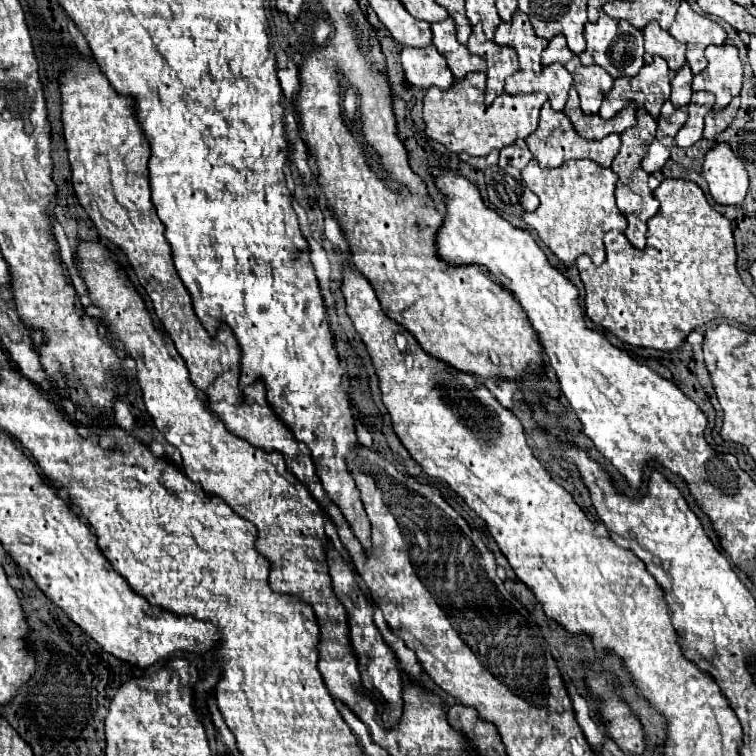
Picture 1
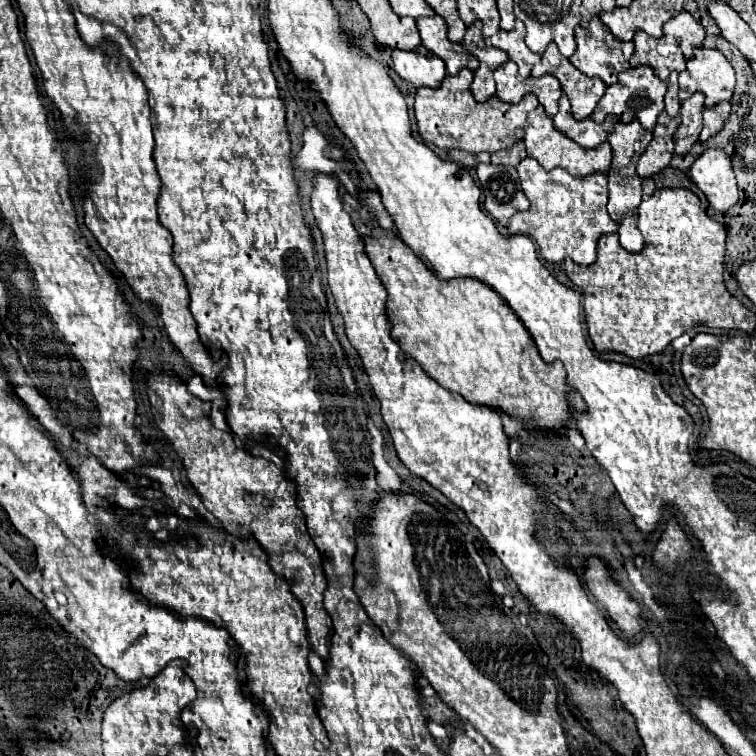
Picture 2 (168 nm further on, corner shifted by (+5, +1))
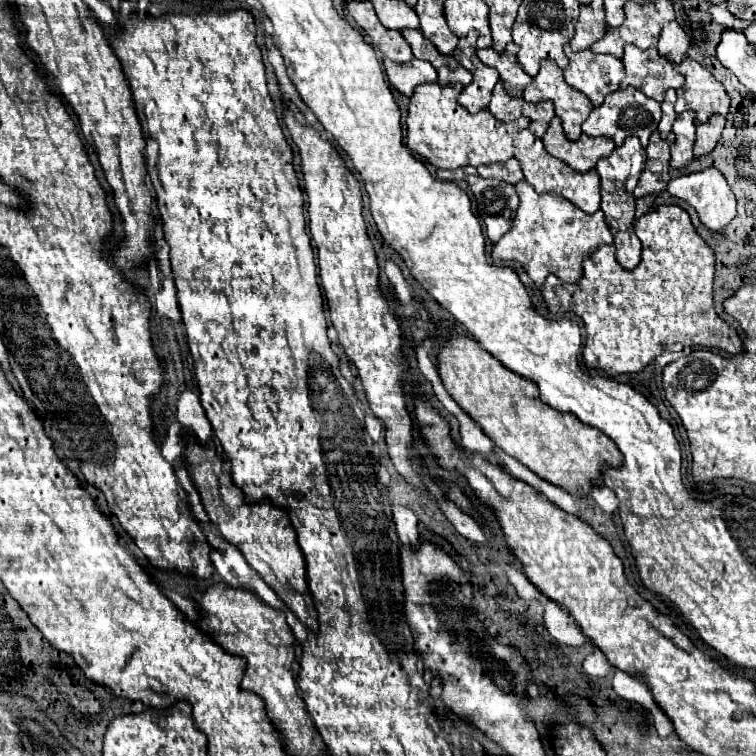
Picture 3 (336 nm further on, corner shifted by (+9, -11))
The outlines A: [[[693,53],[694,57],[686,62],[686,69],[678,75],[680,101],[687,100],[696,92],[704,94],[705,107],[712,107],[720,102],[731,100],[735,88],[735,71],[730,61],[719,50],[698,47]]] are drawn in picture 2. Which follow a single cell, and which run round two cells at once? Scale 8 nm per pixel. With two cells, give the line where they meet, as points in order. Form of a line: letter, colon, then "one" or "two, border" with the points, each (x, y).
A: one

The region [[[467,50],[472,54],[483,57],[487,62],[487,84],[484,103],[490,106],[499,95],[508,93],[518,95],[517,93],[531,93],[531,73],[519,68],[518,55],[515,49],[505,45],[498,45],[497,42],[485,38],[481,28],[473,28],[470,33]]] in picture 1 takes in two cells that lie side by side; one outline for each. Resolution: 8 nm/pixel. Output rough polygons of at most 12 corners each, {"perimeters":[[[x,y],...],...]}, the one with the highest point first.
{"perimeters":[[[477,27],[466,47],[487,62],[484,103],[504,93],[519,68],[515,49],[485,38]],[[523,70],[507,77],[504,92],[531,93],[531,73]]]}

